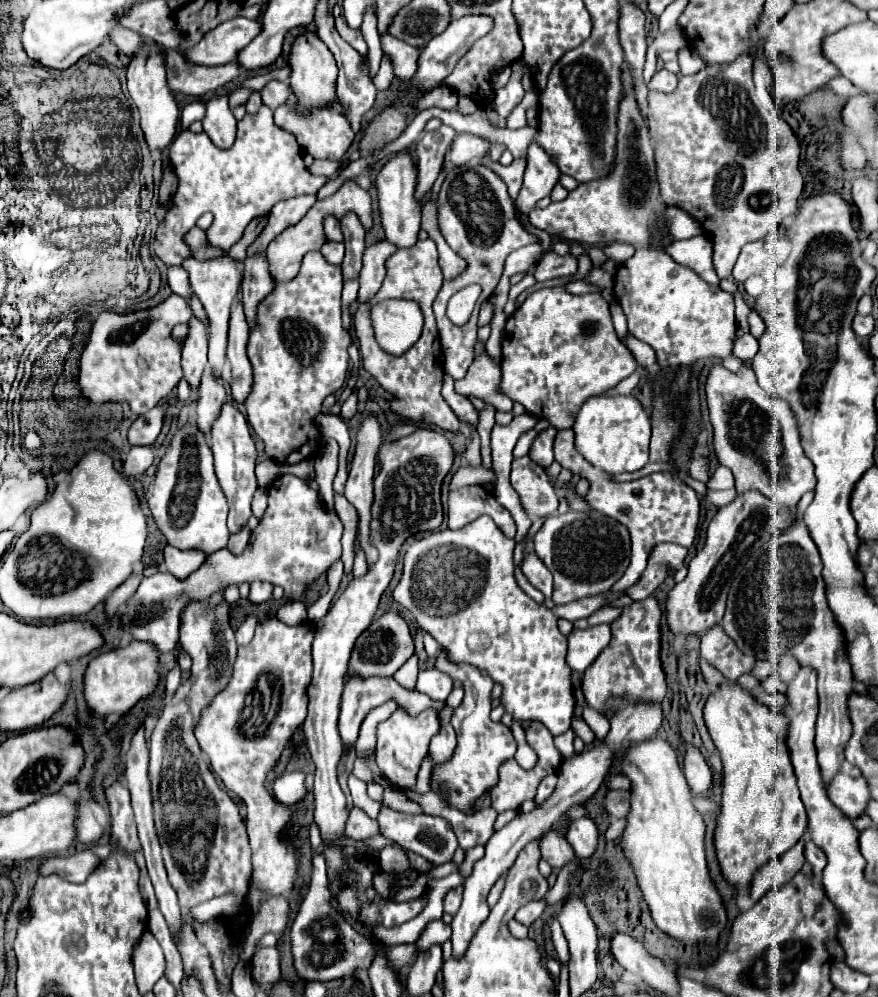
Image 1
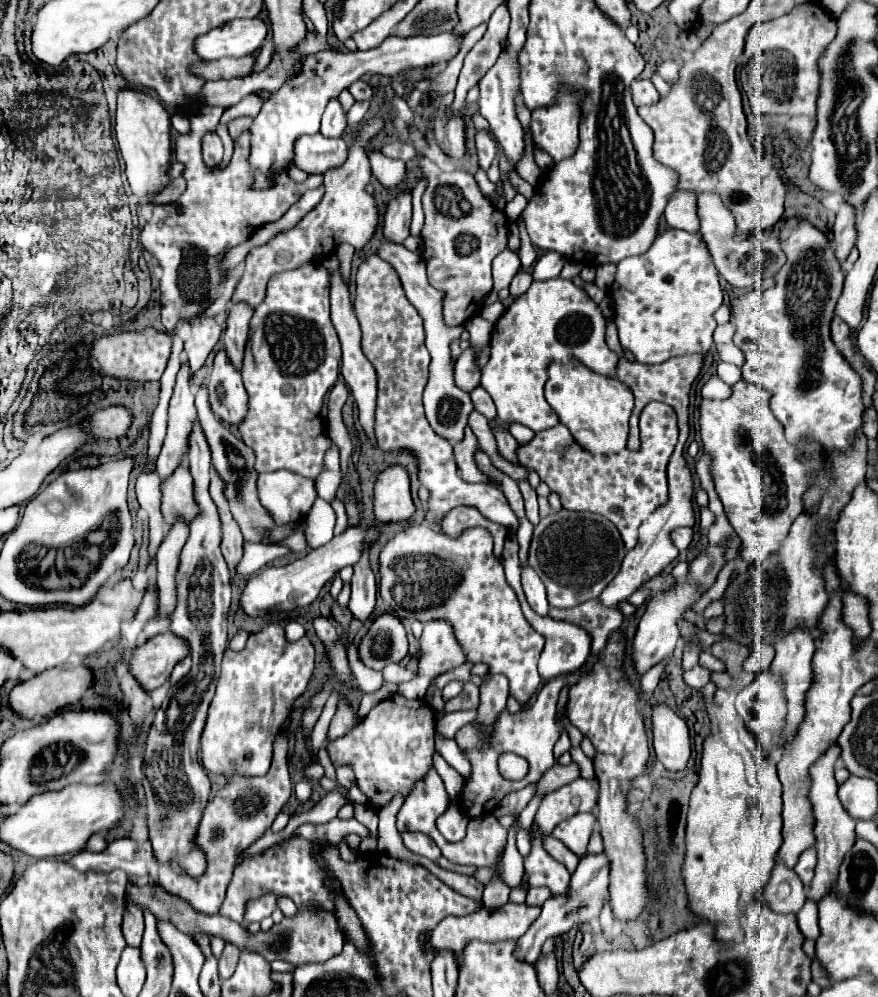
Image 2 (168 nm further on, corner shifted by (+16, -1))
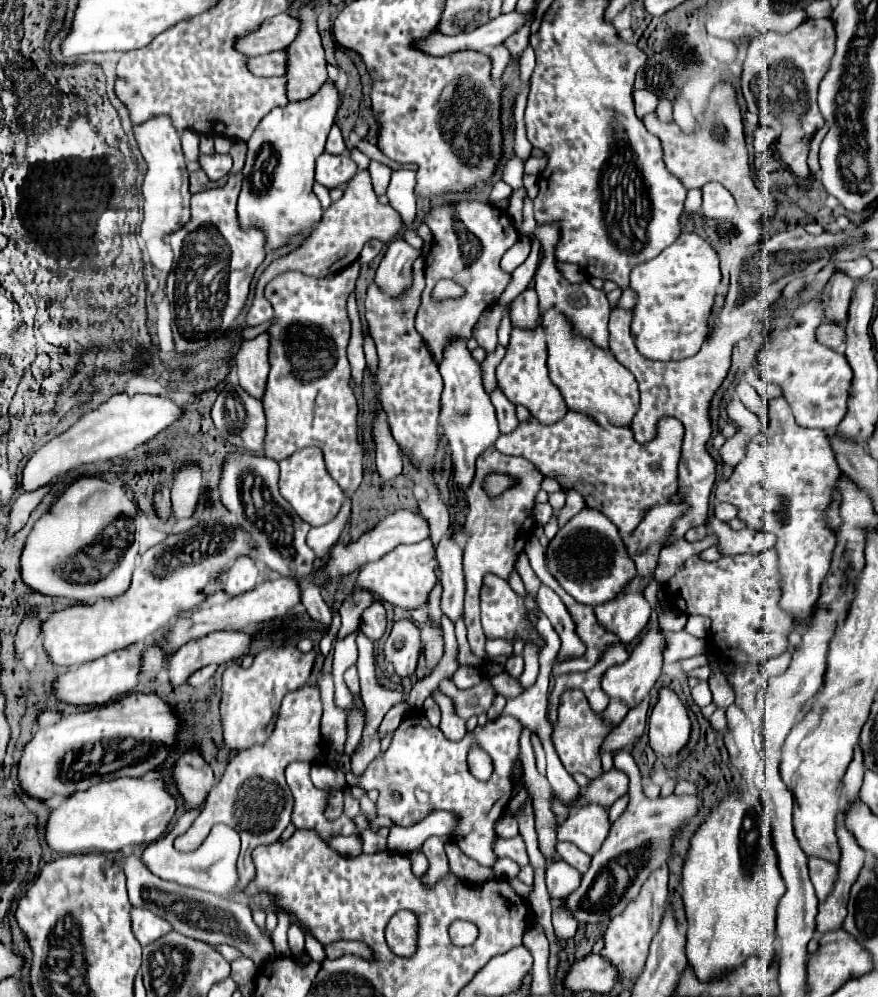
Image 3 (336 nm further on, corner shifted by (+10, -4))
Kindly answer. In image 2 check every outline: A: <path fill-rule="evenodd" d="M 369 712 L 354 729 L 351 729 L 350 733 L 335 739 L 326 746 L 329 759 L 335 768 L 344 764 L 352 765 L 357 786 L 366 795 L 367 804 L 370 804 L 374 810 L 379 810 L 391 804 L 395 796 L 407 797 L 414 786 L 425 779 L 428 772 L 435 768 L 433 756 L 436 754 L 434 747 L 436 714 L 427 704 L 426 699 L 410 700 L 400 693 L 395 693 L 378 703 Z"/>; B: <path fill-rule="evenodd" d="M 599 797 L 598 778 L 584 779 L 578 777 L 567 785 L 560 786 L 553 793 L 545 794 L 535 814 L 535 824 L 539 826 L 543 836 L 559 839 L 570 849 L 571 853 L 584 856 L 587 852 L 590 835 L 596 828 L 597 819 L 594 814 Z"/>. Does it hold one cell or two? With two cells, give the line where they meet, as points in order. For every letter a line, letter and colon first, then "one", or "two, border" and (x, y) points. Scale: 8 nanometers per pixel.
A: one
B: two, border (593, 813), (591, 811), (576, 812), (561, 820), (553, 828), (551, 835)

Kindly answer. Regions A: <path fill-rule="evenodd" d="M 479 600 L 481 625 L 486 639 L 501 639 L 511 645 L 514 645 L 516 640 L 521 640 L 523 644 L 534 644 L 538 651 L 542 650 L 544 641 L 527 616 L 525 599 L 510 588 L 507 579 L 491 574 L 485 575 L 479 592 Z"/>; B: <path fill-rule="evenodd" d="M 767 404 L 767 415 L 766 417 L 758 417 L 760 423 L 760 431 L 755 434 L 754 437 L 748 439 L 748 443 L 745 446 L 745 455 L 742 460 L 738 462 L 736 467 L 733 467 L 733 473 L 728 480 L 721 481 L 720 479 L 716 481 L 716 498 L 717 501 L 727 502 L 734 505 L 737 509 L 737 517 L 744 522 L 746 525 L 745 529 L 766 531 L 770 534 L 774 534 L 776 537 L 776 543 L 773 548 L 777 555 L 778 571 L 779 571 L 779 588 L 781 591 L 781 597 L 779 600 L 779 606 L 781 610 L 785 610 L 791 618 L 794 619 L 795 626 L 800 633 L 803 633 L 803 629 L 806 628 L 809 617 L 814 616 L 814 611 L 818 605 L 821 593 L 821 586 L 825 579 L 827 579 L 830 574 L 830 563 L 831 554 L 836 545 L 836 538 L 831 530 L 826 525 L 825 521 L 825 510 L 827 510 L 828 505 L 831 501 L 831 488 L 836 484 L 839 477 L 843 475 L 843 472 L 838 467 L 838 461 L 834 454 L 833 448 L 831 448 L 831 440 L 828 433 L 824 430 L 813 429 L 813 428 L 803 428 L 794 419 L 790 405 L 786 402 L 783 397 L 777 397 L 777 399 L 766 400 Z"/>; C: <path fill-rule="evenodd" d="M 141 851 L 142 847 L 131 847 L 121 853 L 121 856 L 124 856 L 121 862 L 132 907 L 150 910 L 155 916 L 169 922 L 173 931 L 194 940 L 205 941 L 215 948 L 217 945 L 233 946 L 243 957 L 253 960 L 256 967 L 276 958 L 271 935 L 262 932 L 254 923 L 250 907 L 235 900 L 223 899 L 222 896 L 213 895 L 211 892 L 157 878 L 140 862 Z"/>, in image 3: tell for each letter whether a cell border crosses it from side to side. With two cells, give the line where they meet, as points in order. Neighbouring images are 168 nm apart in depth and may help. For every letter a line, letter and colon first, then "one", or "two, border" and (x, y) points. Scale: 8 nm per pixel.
A: one
B: one
C: one

